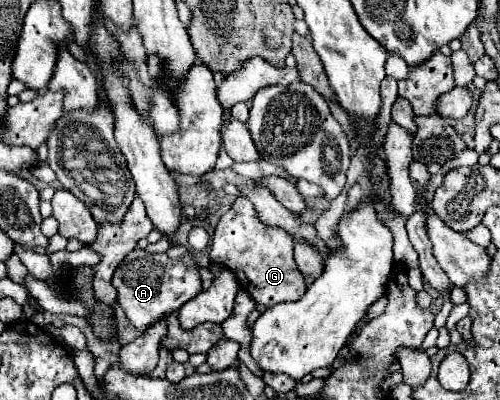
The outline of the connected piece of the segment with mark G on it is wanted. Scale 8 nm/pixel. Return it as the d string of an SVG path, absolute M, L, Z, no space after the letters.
M237 197L215 227L211 261L233 271L241 289L247 291L261 309L267 309L281 301L297 301L305 293L305 279L293 261L293 245L295 241L291 241L283 229L265 227L257 219L255 209L251 209L251 203L247 203L245 197Z

